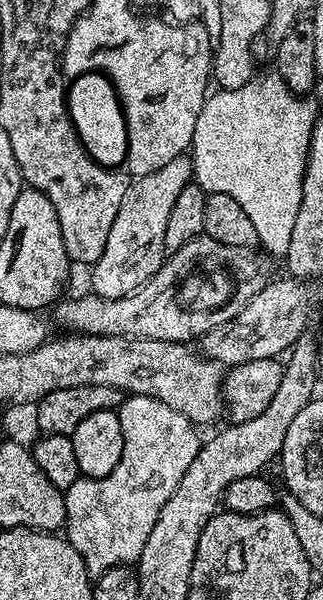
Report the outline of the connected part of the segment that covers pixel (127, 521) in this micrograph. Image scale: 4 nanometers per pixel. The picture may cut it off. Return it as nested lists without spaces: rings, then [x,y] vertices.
[[[140,394],[124,397],[117,413],[123,429],[123,451],[117,468],[104,478],[81,476],[65,491],[65,537],[77,548],[92,576],[114,566],[138,563],[165,500],[181,484],[181,476],[193,464],[201,445],[200,431],[193,423],[156,398]]]

